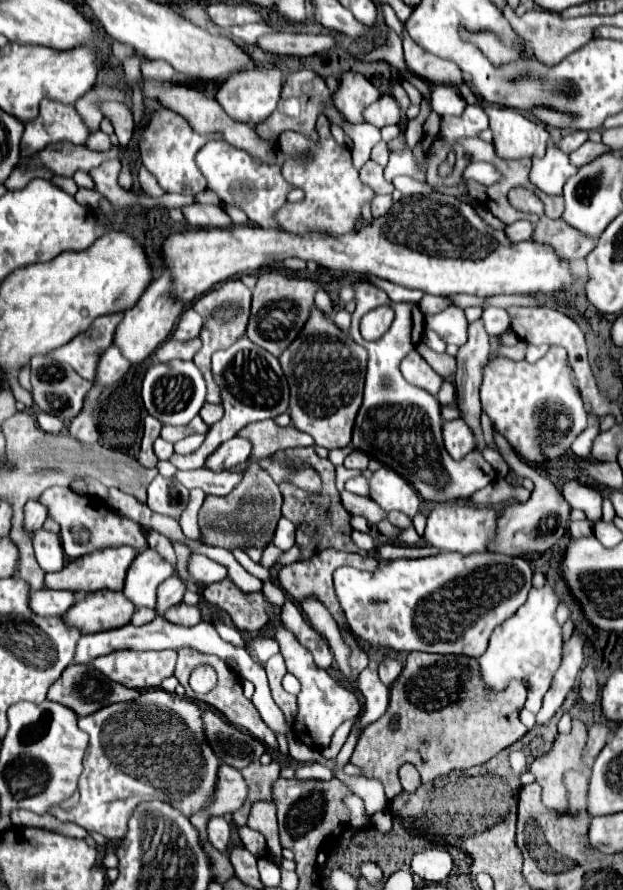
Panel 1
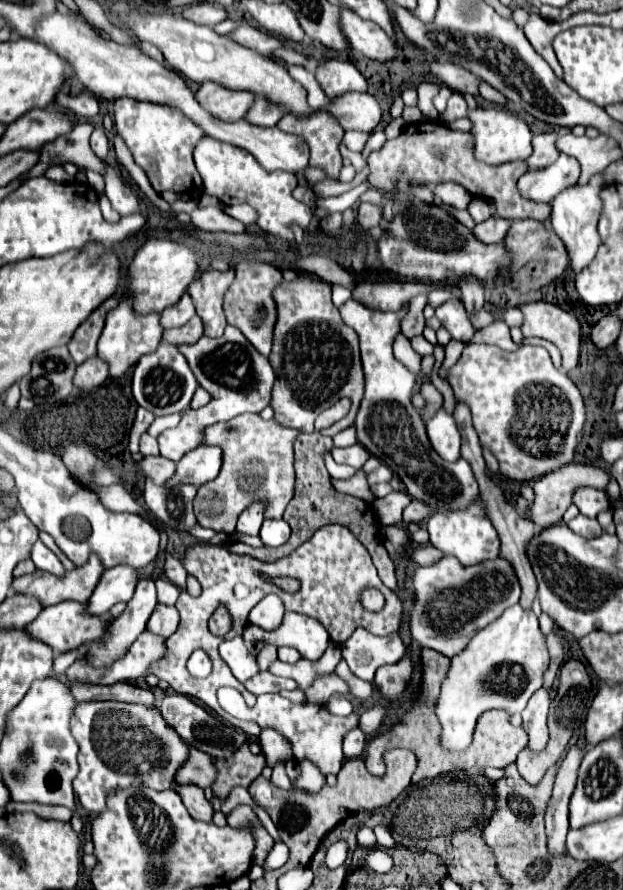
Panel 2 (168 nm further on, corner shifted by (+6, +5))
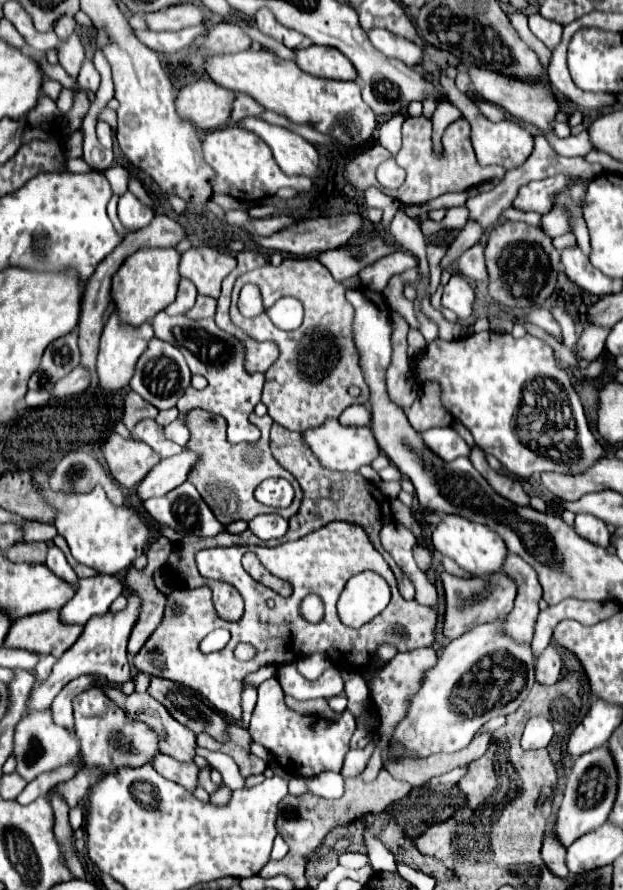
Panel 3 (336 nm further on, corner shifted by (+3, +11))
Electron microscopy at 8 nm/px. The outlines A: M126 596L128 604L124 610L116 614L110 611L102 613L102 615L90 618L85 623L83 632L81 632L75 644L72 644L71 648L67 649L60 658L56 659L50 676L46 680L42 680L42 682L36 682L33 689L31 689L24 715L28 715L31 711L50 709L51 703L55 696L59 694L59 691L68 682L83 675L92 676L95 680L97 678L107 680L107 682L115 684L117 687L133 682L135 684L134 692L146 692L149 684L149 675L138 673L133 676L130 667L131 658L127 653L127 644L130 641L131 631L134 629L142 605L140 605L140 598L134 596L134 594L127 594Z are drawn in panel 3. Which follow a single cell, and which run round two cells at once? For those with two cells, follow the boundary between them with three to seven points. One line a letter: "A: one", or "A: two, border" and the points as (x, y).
A: one

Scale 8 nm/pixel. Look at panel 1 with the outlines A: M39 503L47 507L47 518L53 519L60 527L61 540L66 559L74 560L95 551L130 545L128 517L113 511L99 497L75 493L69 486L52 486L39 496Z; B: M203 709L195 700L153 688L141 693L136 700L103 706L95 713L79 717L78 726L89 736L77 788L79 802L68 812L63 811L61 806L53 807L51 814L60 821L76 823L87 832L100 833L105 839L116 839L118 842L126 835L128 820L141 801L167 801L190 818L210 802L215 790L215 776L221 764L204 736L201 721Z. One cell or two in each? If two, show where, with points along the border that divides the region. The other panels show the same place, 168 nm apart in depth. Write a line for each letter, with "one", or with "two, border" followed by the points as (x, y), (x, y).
A: one
B: one

